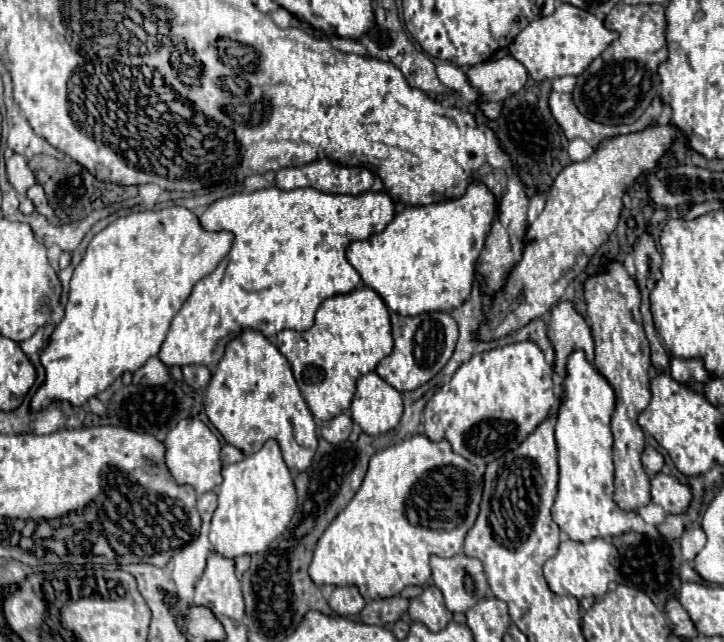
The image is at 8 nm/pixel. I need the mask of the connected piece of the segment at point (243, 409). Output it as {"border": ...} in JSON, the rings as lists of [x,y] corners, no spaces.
{"border":[[[243,329],[235,339],[231,339],[225,347],[223,359],[217,363],[213,377],[205,391],[205,413],[217,431],[225,437],[227,443],[241,449],[245,455],[257,453],[267,439],[277,439],[283,451],[283,459],[289,469],[305,471],[317,449],[317,433],[313,415],[301,397],[289,361],[277,351],[277,347],[259,331]]]}

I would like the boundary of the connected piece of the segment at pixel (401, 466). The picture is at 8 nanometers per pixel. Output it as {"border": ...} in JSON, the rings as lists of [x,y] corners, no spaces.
{"border":[[[411,435],[397,445],[377,451],[369,459],[363,485],[321,535],[309,567],[311,579],[317,585],[357,585],[365,599],[393,597],[409,585],[423,587],[431,579],[431,555],[453,557],[461,551],[463,539],[479,515],[483,495],[481,483],[483,471],[465,457],[453,453],[447,441],[433,443],[425,435]]]}

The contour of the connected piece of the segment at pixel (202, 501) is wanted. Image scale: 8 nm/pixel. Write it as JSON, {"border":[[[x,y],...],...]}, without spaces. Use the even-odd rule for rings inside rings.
{"border":[[[213,491],[203,493],[203,495],[199,497],[199,501],[197,501],[197,509],[199,509],[199,513],[201,513],[203,525],[209,525],[209,521],[211,521],[211,517],[213,517],[215,507],[217,507],[217,495],[215,495]]]}

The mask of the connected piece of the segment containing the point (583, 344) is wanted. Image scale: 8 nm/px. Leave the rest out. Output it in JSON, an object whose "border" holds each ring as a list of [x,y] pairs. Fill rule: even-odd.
{"border":[[[559,301],[549,315],[549,339],[555,345],[557,361],[555,361],[555,373],[565,377],[565,361],[567,357],[583,349],[587,353],[587,359],[594,361],[595,346],[591,329],[585,323],[585,319],[575,311],[573,301]]]}

